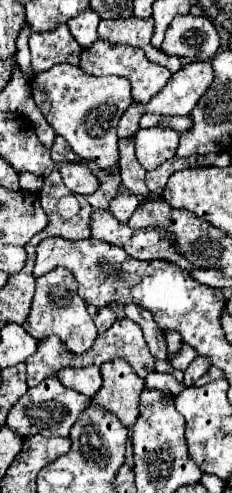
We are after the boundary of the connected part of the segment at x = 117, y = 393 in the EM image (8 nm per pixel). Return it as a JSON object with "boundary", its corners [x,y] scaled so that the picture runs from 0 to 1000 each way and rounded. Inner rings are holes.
{"boundary":[[[487,728],[435,740],[444,785],[418,797],[427,822],[496,838],[539,866],[565,866],[599,846],[599,797],[625,769],[573,757],[565,740],[530,728]]]}

